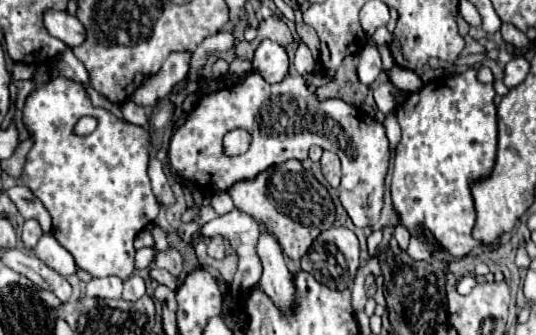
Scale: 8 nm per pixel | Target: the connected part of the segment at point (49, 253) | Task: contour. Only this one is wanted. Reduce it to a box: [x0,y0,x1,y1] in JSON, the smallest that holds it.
[35,233,77,275]

